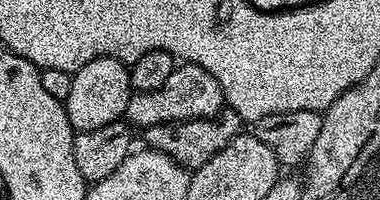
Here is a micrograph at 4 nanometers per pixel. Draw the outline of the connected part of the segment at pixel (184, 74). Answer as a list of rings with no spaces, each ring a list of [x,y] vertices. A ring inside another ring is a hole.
[[[179,63],[176,64],[173,75],[169,75],[165,87],[144,93],[132,92],[125,117],[132,126],[144,130],[161,123],[218,117],[224,108],[225,102],[221,87],[217,79],[209,75],[209,71],[205,71],[205,67],[200,65]]]

